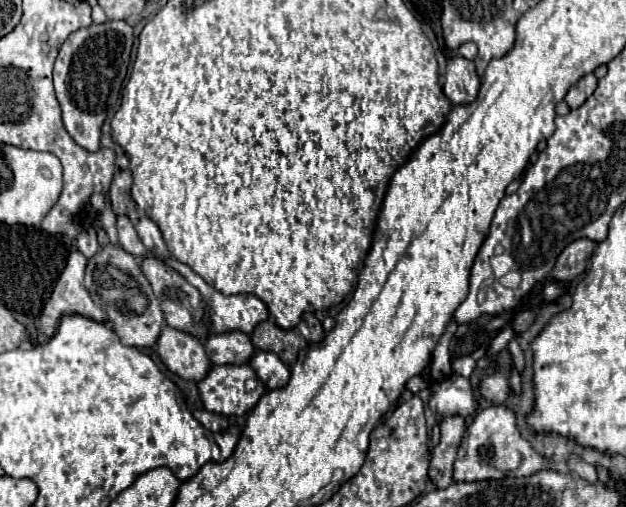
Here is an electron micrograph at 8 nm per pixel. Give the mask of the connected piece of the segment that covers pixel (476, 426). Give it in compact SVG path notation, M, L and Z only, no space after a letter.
M495 405L479 411L469 423L463 441L453 463L453 481L483 481L501 477L527 477L549 465L545 457L533 451L533 447L519 435L515 427L515 415L511 409Z

